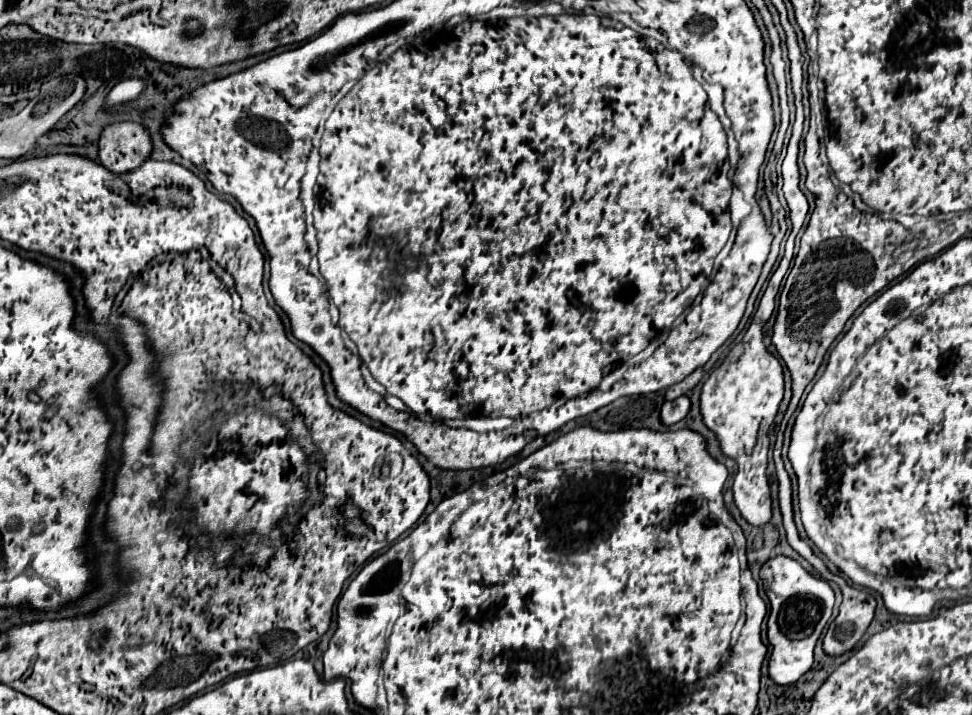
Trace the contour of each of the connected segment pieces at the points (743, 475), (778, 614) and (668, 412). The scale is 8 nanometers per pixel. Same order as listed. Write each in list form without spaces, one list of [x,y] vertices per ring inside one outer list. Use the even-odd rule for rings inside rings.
[[[787,255],[781,265],[777,267],[777,271],[773,273],[761,301],[759,307],[753,315],[753,321],[749,325],[749,331],[743,335],[743,341],[739,345],[735,345],[731,349],[731,353],[727,355],[727,359],[721,363],[721,367],[713,369],[709,379],[703,383],[701,389],[701,417],[703,423],[707,425],[707,429],[711,429],[717,435],[721,453],[725,457],[733,457],[737,461],[739,467],[739,475],[735,475],[735,485],[733,485],[733,497],[735,497],[735,505],[741,511],[741,517],[752,526],[762,527],[761,524],[768,523],[772,518],[772,499],[771,489],[769,489],[769,481],[767,481],[767,451],[769,451],[769,427],[773,425],[773,419],[779,411],[779,403],[783,401],[783,367],[779,363],[779,359],[775,359],[765,343],[763,343],[763,325],[769,321],[771,313],[773,313],[773,301],[775,295],[779,291],[781,279],[789,269],[789,261],[791,255]]]
[[[771,557],[759,572],[763,589],[771,601],[769,611],[769,643],[773,645],[769,675],[779,685],[795,683],[813,665],[813,649],[823,627],[831,619],[835,593],[825,579],[813,577],[799,561],[789,557]]]
[[[683,395],[683,397],[677,397],[673,401],[665,401],[663,407],[661,407],[661,423],[663,425],[673,425],[677,421],[681,421],[689,411],[689,399]]]

